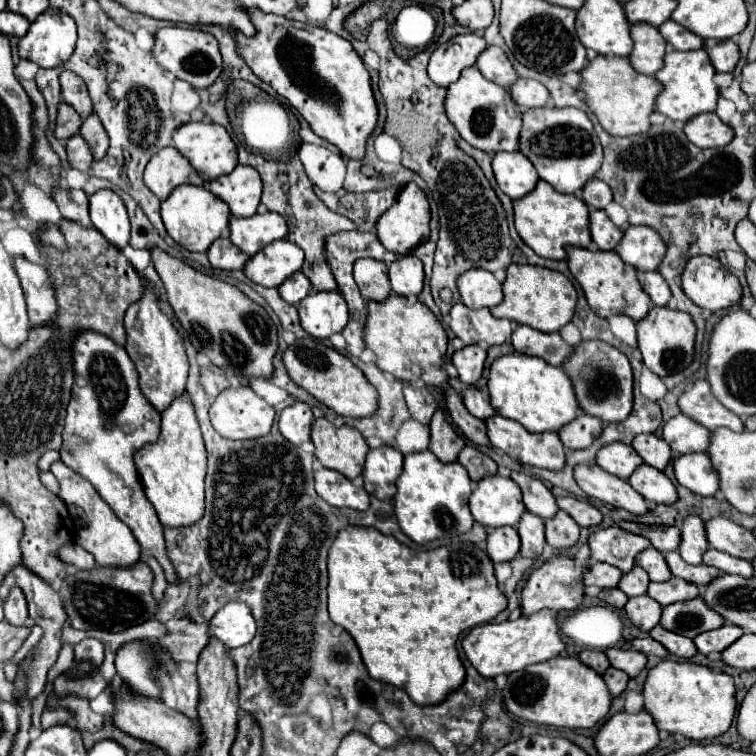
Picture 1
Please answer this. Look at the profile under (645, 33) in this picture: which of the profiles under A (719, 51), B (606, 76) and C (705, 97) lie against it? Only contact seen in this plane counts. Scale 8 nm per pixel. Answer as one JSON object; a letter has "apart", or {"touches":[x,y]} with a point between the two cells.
{"A":"apart","B":{"touches":[638,71]},"C":{"touches":[662,65]}}

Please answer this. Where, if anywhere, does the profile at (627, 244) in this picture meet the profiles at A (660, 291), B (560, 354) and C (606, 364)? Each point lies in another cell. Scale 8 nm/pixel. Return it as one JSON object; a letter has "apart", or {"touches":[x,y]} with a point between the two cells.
{"A":{"touches":[646,270]},"B":"apart","C":"apart"}

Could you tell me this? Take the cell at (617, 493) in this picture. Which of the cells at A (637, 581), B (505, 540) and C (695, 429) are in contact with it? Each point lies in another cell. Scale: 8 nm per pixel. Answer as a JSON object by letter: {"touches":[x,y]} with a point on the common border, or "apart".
{"A":"apart","B":"apart","C":"apart"}

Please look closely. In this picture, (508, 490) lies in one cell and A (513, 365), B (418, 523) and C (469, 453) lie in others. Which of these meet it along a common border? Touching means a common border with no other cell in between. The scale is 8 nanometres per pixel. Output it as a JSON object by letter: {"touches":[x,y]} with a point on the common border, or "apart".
{"A":"apart","B":{"touches":[468,504]},"C":{"touches":[485,475]}}

